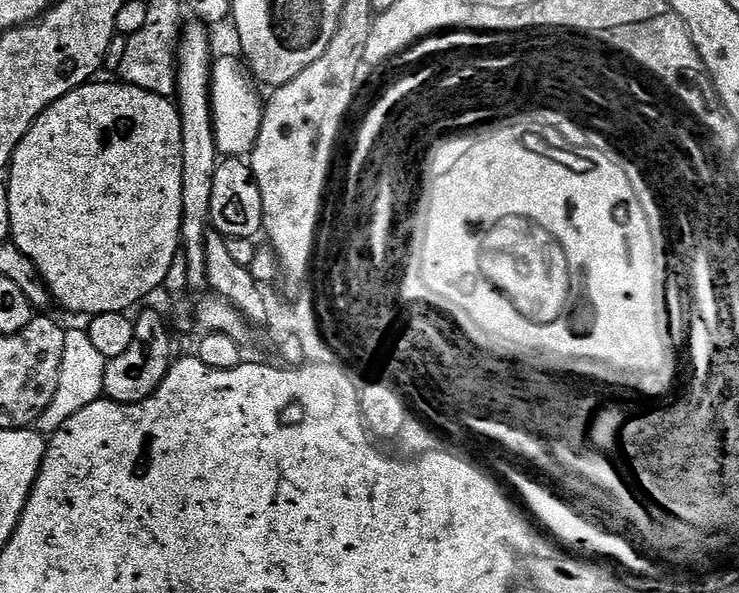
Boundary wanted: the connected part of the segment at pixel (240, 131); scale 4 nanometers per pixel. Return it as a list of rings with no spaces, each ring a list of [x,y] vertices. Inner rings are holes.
[[[219,55],[213,61],[209,84],[217,153],[226,158],[242,158],[251,153],[264,117],[265,103],[256,90],[257,85],[252,70],[246,60],[239,55],[236,56]]]

